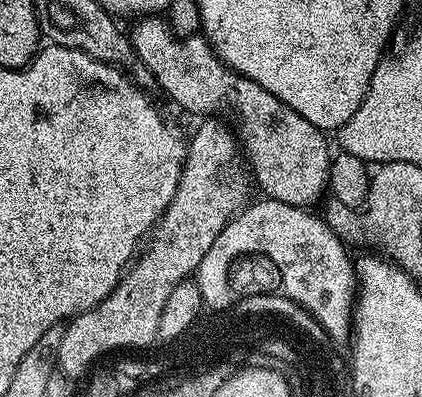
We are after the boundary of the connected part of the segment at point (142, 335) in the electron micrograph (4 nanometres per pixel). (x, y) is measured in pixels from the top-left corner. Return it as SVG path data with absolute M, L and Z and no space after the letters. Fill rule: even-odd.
M223 119L200 121L203 122L199 130L190 134L187 162L183 164L179 186L153 230L151 246L142 250L138 260L119 280L118 287L103 302L66 322L57 365L67 378L78 379L83 372L86 374L102 353L135 349L151 340L154 342L159 336L161 310L165 299L173 293L173 287L194 274L201 259L205 259L205 251L213 247L213 239L217 239L232 217L252 200L253 181L248 166L235 165L241 161L241 146L232 126L230 129Z

